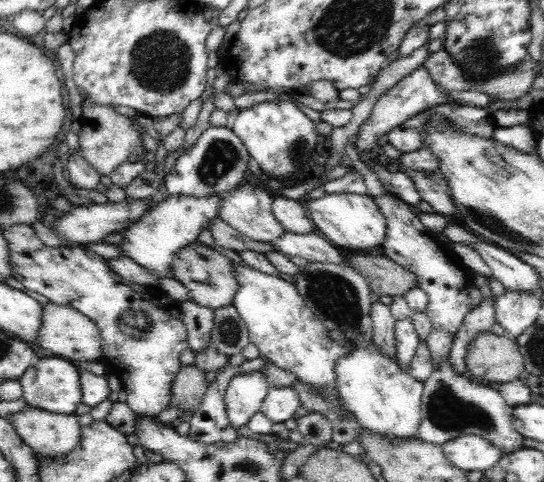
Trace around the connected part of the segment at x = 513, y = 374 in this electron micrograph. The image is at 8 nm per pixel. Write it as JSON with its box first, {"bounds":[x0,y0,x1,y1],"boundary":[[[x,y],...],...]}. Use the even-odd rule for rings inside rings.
{"bounds":[464,329,523,384],"boundary":[[[489,329],[466,345],[464,361],[474,380],[483,384],[512,381],[523,371],[523,357],[515,340]]]}

